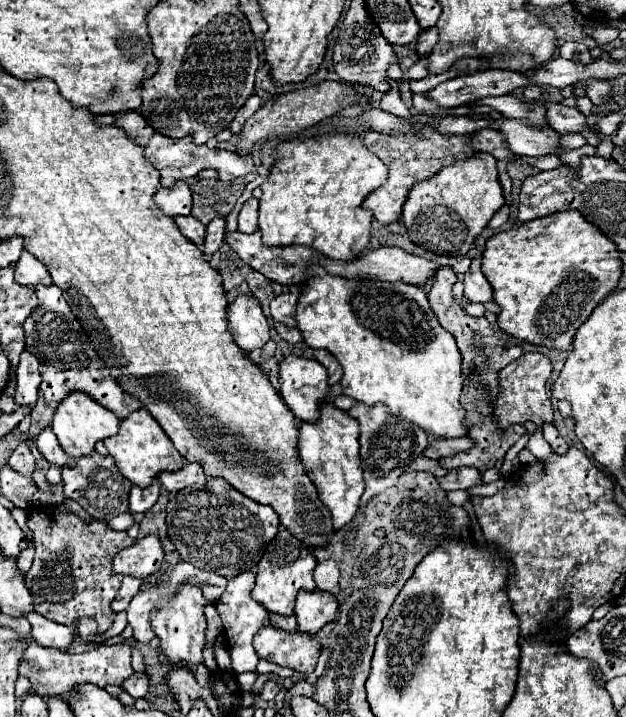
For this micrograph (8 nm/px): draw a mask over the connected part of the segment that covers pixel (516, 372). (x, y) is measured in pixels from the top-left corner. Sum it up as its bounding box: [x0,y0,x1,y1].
[496,353,554,427]

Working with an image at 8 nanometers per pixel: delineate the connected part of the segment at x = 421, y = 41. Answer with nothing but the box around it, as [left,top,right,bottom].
[416,27,438,57]

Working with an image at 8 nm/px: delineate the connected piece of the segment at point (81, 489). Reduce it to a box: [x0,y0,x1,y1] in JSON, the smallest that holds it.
[62,453,132,521]

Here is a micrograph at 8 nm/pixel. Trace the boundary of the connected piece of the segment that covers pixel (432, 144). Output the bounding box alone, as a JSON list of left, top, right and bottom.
[362,129,476,225]

